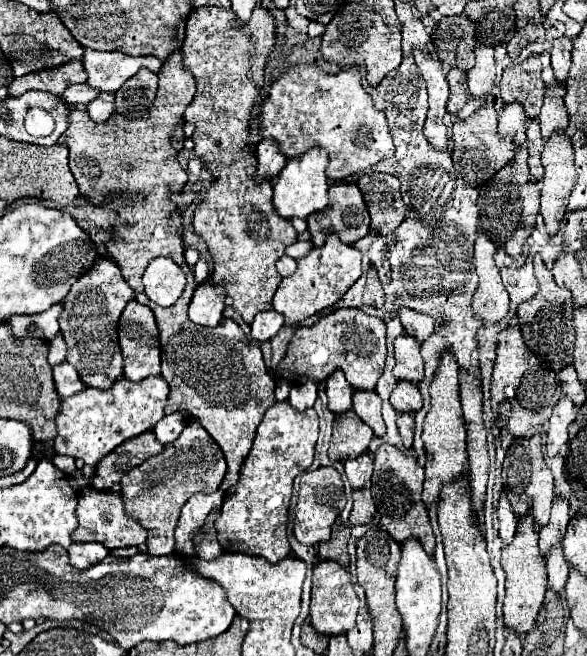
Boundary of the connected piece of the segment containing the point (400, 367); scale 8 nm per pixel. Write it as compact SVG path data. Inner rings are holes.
M401 334L393 340L393 346L395 346L395 368L393 368L395 378L419 384L423 380L423 360L419 354L419 342L409 334Z

